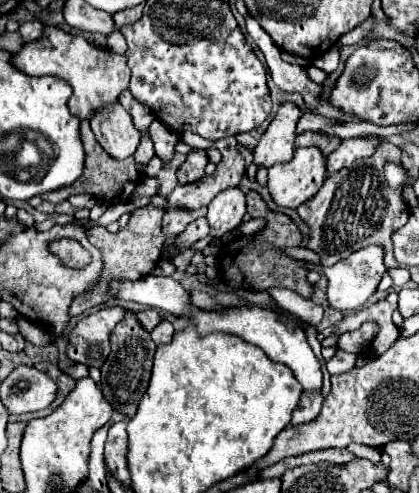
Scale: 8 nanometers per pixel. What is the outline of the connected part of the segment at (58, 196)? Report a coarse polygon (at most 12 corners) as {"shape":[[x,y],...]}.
{"shape":[[80,122],[84,176],[48,192],[58,204],[72,194],[100,202],[130,202],[142,174],[134,158],[116,160]]}

